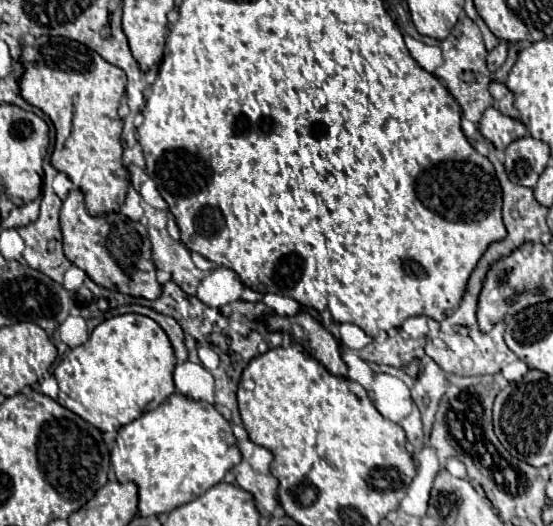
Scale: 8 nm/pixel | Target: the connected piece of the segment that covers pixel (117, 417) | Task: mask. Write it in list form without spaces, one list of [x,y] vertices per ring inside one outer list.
[[[117,315],[99,323],[87,343],[69,351],[69,355],[55,367],[55,379],[59,383],[59,397],[57,401],[75,411],[81,419],[99,427],[101,431],[117,431],[119,427],[135,421],[147,411],[159,407],[173,391],[173,369],[175,369],[175,355],[173,347],[165,335],[165,331],[145,315]]]

